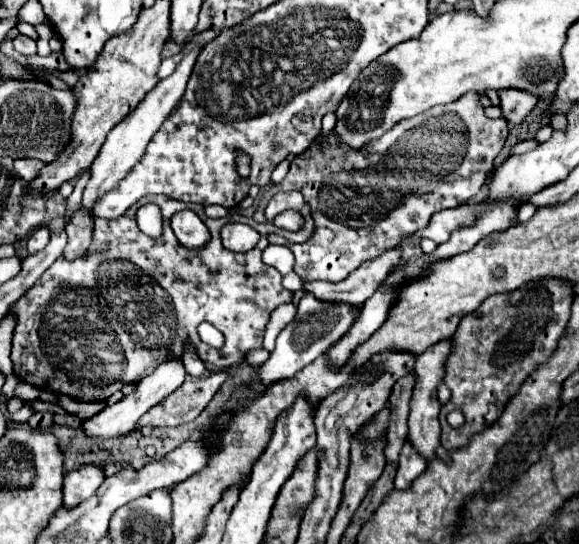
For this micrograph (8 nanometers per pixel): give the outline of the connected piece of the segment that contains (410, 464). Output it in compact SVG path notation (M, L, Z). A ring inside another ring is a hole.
M410 441L404 443L398 459L398 475L394 479L396 489L406 489L422 471L426 469L426 459L412 447Z

